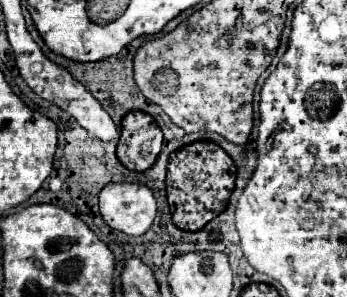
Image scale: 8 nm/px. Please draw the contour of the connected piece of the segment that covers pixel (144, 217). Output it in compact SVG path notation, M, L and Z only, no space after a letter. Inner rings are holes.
M110 183L100 191L104 221L126 235L142 235L156 217L154 193L140 183Z

